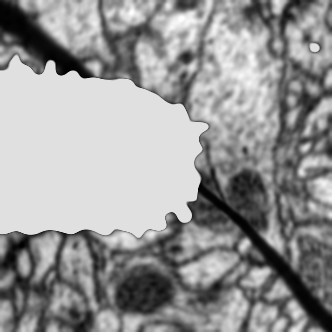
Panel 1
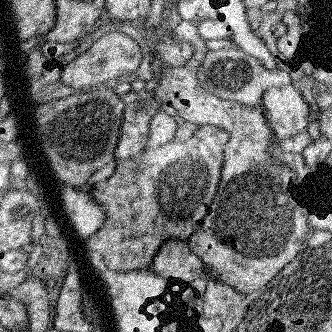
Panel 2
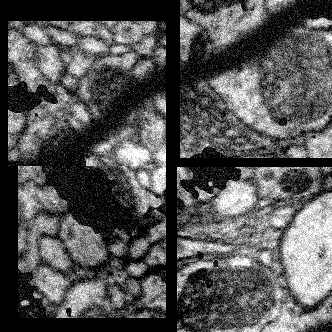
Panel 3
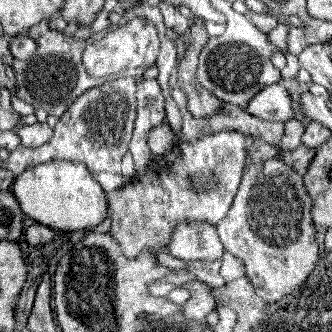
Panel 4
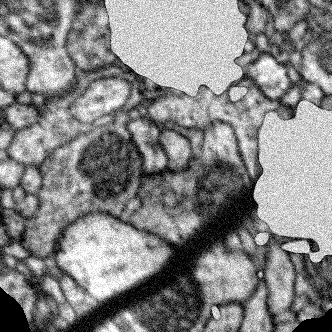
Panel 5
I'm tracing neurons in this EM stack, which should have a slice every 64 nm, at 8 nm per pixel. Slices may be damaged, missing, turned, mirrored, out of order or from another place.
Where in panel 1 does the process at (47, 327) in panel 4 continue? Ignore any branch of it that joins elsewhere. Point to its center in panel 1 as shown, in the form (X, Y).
(75, 261)

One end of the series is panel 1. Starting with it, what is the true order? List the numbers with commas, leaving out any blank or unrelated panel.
1, 5, 2, 3, 4

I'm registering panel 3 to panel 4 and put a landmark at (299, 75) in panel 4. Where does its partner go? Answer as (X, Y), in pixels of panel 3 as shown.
(129, 273)

